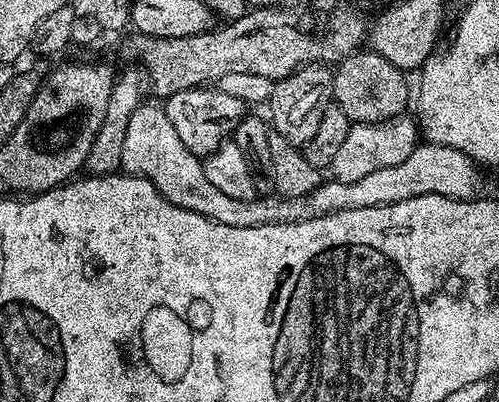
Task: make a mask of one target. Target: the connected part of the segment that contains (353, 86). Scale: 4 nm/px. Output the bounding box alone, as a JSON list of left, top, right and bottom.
[332,49,411,123]

